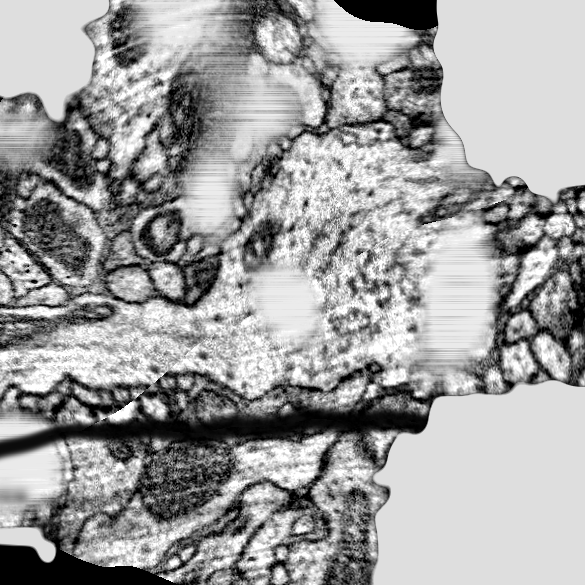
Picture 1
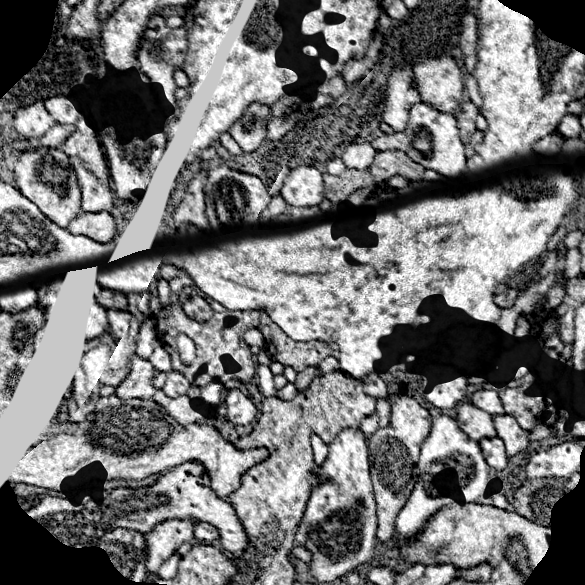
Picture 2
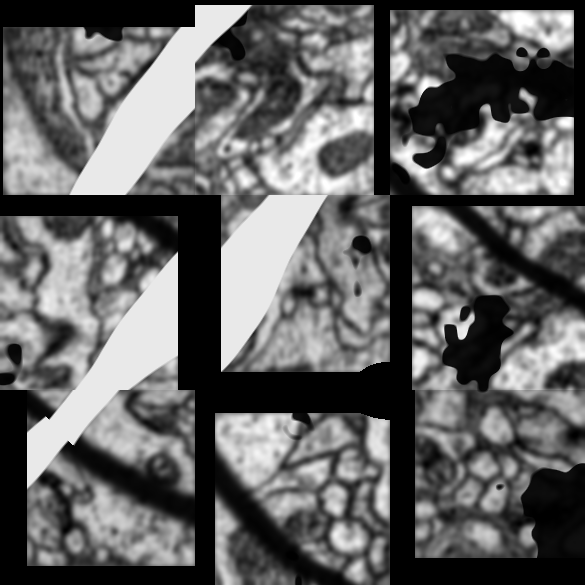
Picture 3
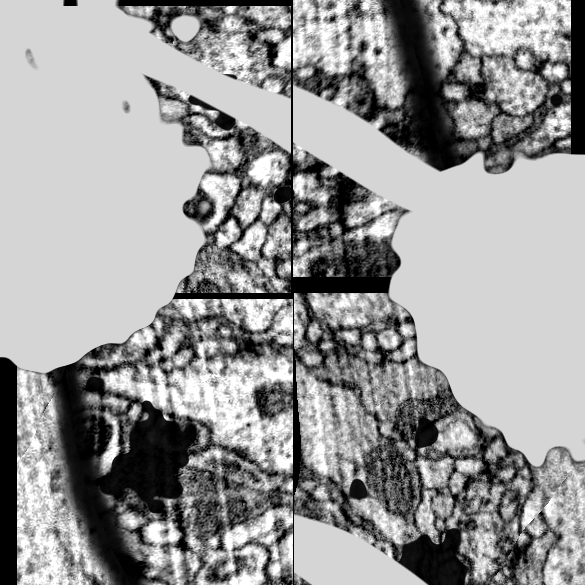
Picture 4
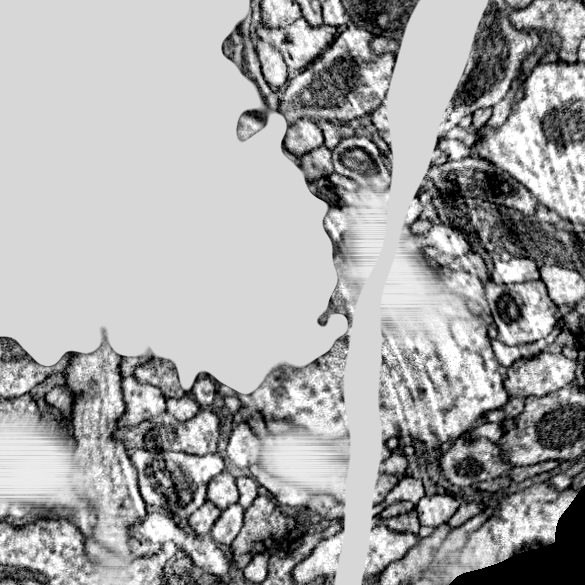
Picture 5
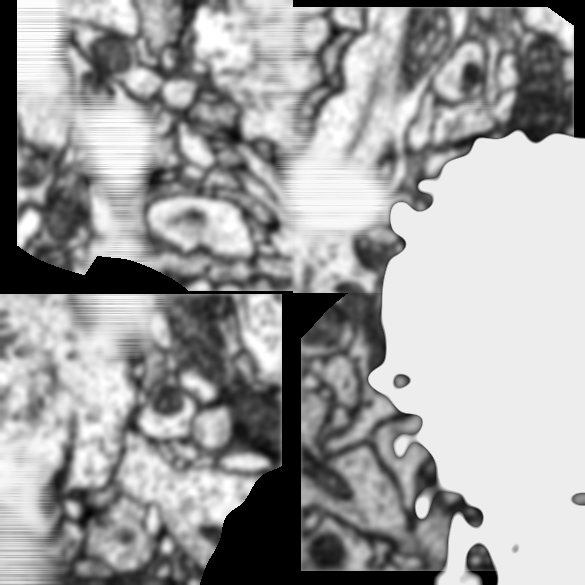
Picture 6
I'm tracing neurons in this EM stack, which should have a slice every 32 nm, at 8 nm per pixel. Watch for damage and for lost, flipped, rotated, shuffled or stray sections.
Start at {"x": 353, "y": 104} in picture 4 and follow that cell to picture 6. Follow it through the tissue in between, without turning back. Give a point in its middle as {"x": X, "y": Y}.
{"x": 213, "y": 121}

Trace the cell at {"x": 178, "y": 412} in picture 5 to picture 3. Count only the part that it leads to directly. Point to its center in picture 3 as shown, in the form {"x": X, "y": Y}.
{"x": 54, "y": 561}

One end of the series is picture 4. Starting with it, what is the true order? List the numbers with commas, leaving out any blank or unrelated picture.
4, 2, 6, 1, 3, 5

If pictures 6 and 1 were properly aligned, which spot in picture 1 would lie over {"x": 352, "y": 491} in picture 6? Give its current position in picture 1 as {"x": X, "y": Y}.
{"x": 351, "y": 484}

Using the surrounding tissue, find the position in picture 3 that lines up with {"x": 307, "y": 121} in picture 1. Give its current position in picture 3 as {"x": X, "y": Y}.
{"x": 458, "y": 151}

